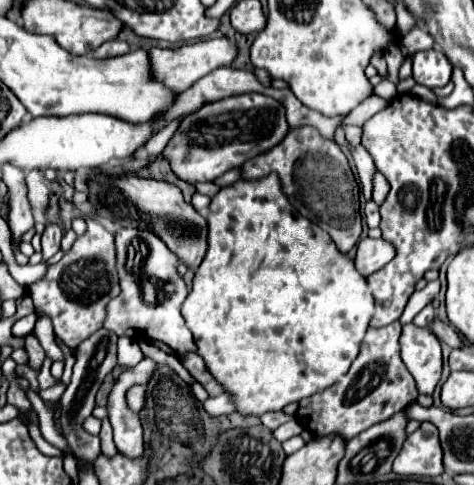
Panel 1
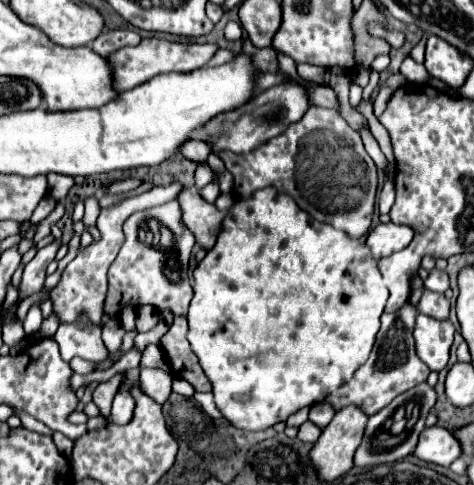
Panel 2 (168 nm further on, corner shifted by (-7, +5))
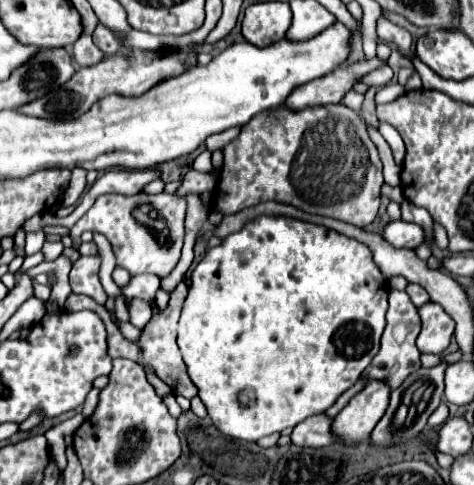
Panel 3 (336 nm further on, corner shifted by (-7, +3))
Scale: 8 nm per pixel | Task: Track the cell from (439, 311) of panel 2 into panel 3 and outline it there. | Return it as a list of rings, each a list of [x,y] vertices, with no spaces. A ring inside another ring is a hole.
[[[408,284],[406,292],[408,292],[408,296],[410,296],[410,300],[414,302],[414,306],[416,306],[416,308],[422,308],[424,304],[428,304],[428,302],[430,302],[430,298],[428,298],[428,294],[426,294],[426,290],[424,290],[422,286]]]

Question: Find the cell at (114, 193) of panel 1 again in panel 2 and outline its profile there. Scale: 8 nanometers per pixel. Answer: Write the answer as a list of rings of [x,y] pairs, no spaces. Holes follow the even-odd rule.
[[[190,190],[180,192],[178,202],[182,206],[184,224],[192,230],[196,242],[202,248],[210,250],[216,244],[226,212],[220,212],[214,204],[206,202],[198,192],[190,192]]]

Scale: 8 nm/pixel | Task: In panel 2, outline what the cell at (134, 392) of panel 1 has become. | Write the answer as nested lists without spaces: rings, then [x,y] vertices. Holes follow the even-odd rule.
[[[142,368],[140,382],[144,386],[142,390],[148,392],[148,396],[152,396],[158,404],[164,404],[172,394],[172,374],[162,368]]]

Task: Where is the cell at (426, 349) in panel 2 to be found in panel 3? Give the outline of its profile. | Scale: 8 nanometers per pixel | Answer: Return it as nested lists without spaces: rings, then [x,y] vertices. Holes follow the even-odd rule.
[[[428,302],[428,306],[422,306],[418,312],[422,318],[418,350],[422,354],[442,356],[442,352],[450,346],[450,338],[454,332],[452,318],[442,310],[442,306],[436,306],[432,302]]]

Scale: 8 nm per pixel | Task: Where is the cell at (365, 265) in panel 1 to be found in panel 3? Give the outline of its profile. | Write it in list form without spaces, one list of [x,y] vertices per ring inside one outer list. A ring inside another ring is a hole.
[[[396,220],[388,222],[382,232],[384,240],[396,248],[418,248],[424,242],[424,230],[418,224]]]

